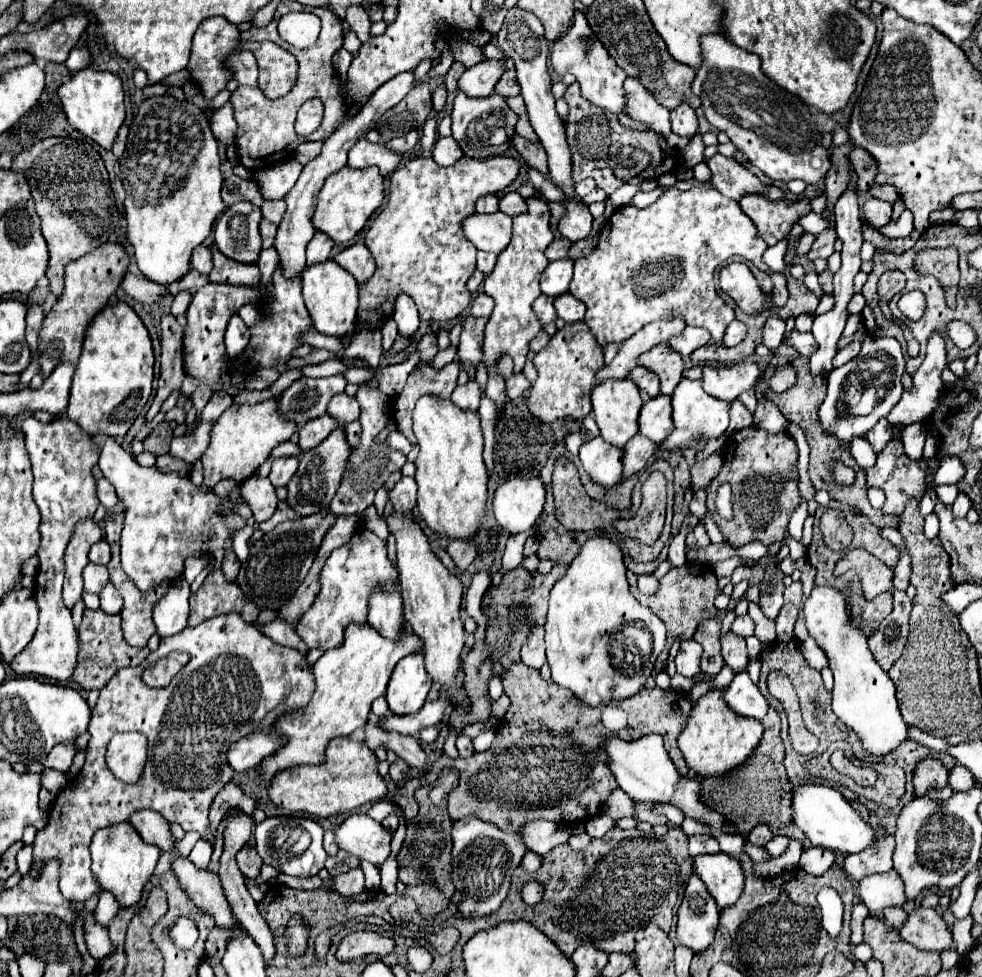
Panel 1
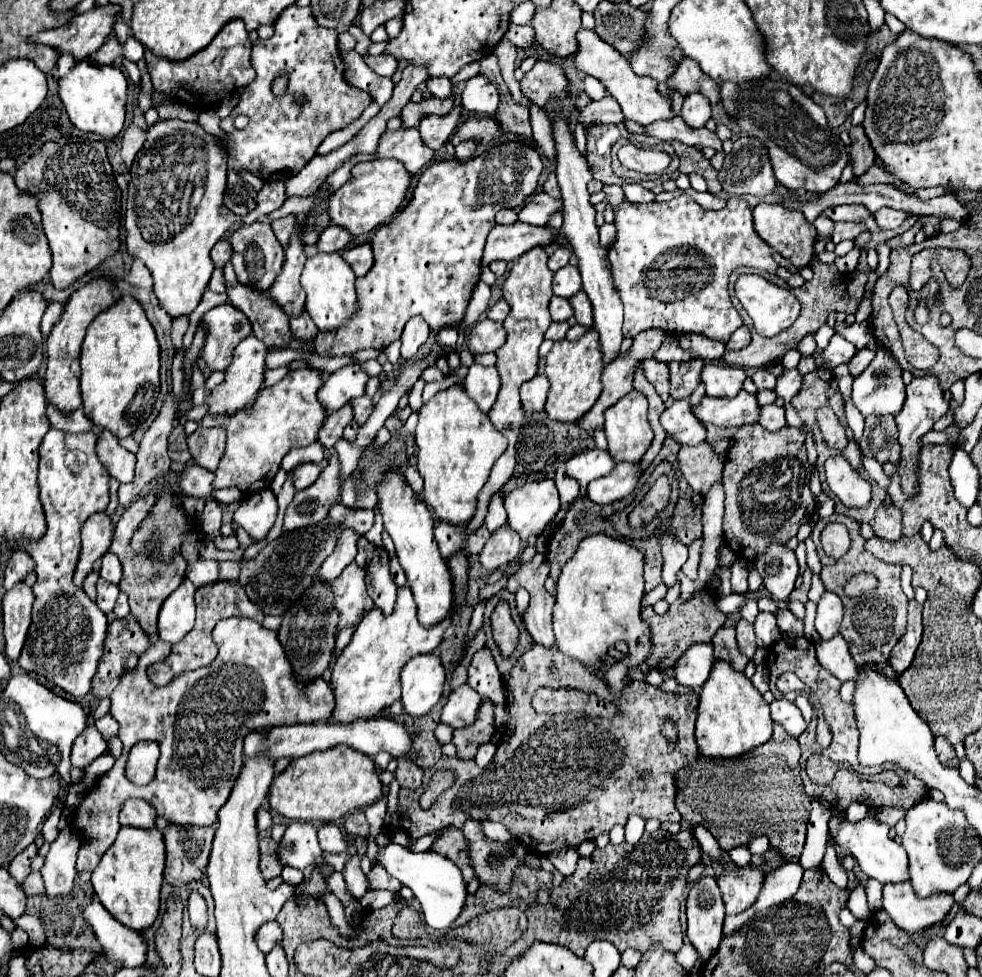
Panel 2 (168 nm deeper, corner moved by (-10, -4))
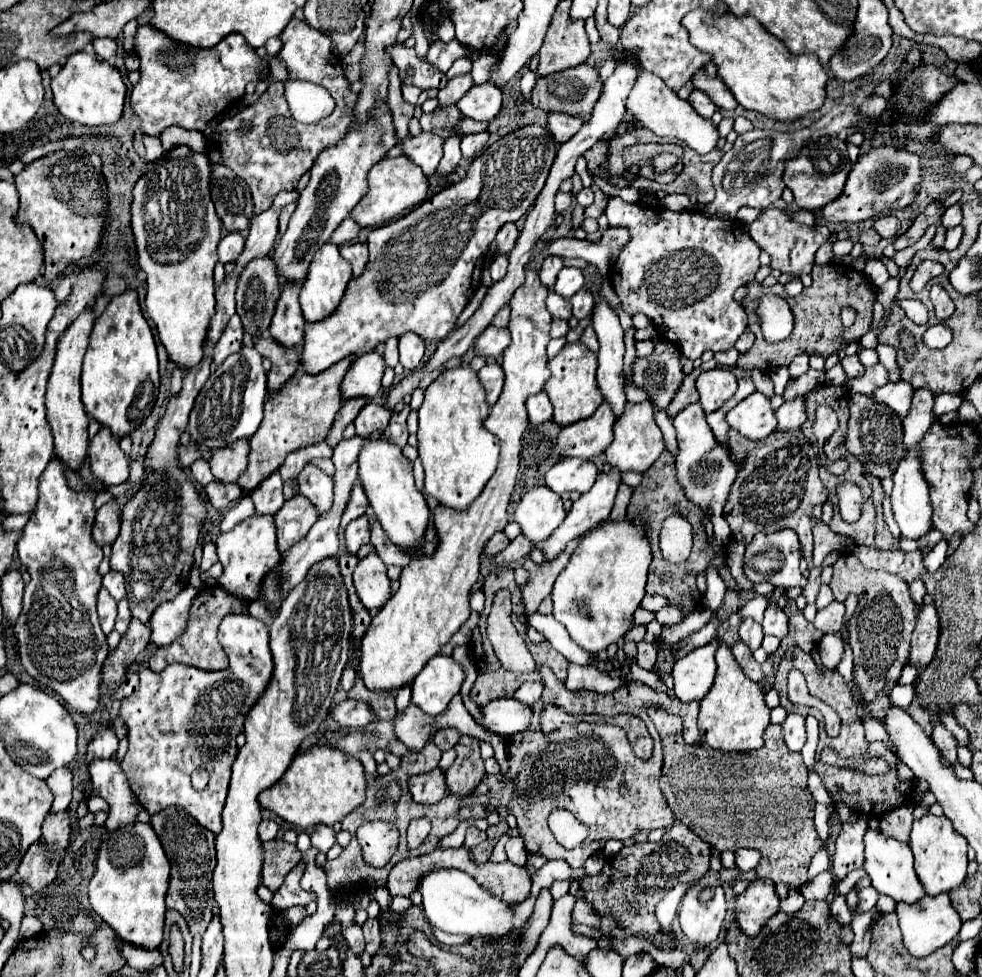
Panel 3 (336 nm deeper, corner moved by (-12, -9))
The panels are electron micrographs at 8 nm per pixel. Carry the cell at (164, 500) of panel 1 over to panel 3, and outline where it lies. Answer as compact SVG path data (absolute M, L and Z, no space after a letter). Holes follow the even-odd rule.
M101 428L97 432L97 436L89 444L87 454L89 454L91 472L107 486L123 484L129 478L127 456L123 454L119 442L107 428Z

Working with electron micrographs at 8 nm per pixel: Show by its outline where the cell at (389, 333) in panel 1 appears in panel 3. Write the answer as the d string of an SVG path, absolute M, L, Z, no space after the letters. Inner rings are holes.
M395 338L385 344L385 354L383 354L383 358L385 358L385 364L387 364L387 366L391 366L391 368L397 366L399 354L397 354L397 340L395 340Z

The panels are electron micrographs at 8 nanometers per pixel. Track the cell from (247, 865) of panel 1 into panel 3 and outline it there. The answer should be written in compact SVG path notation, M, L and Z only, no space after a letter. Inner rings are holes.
M269 840L263 842L263 876L261 884L265 884L271 892L275 892L285 876L291 872L295 864L299 864L301 854L295 844L287 844L283 840Z

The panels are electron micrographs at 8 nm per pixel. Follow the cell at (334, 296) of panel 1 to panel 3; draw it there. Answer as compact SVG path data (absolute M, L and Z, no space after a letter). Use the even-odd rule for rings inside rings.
M327 242L313 256L313 262L309 266L307 278L305 278L301 294L299 294L299 302L301 302L301 310L303 310L305 320L307 322L319 322L319 320L325 320L327 316L331 316L335 312L335 308L339 306L339 302L341 302L351 278L353 278L351 264L339 256L339 248L335 244Z

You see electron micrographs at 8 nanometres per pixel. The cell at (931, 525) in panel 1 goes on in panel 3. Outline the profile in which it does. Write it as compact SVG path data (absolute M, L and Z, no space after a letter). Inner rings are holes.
M939 540L939 542L929 550L929 554L925 554L925 568L927 568L929 572L935 572L935 570L943 564L945 556L947 556L947 542L945 542L945 540Z

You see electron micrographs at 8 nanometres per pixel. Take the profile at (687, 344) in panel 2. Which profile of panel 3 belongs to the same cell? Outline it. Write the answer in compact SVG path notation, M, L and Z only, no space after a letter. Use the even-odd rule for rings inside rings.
M731 348L731 350L725 350L725 352L717 352L717 354L715 354L715 362L717 362L719 366L733 368L735 362L737 362L737 356L739 356L739 352L737 352L735 348Z

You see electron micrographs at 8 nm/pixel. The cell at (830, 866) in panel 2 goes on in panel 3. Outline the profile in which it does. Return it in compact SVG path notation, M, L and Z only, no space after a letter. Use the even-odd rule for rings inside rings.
M840 894L833 899L833 902L831 902L831 914L835 916L835 920L837 920L839 924L843 924L843 926L851 924L849 906L847 906L845 897Z

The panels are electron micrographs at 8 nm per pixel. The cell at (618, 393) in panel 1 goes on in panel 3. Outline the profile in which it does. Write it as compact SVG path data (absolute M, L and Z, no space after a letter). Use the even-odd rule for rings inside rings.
M627 402L623 414L617 418L617 422L613 424L613 442L609 444L609 448L605 450L607 462L615 468L619 468L621 472L645 472L657 458L659 454L665 450L663 446L663 436L659 426L655 424L653 418L653 408L649 402Z

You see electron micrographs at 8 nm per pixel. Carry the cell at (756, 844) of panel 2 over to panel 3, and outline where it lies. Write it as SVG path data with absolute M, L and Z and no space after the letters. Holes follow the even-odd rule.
M753 848L735 850L735 860L737 860L737 868L741 868L745 872L745 870L751 870L751 868L757 868L757 864L761 860L761 852L753 850Z

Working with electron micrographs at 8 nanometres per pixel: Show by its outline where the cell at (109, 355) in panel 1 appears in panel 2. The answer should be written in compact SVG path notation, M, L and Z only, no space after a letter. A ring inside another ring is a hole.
M119 297L93 319L81 347L79 363L85 415L93 425L109 429L119 439L133 435L137 425L149 417L159 385L159 343L135 297Z

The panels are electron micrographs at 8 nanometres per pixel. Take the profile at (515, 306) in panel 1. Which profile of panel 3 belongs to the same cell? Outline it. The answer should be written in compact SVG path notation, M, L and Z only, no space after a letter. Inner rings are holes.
M525 270L525 284L515 292L515 296L511 298L513 302L509 304L511 344L503 352L501 364L505 372L505 386L485 420L485 428L497 434L501 440L499 466L479 498L467 510L463 510L463 514L455 514L455 510L447 510L445 506L439 506L435 510L435 530L439 536L439 546L435 554L411 560L401 572L401 586L395 596L387 602L387 606L379 610L377 616L373 616L361 642L361 658L357 666L363 684L371 692L391 696L405 684L413 682L415 674L419 674L425 662L439 654L441 646L451 640L451 636L471 614L469 592L479 576L479 558L483 546L497 530L503 530L509 522L507 504L519 468L521 436L527 428L525 400L531 394L541 392L543 384L549 378L545 352L553 320L545 304L549 292L551 290L541 284L537 270Z

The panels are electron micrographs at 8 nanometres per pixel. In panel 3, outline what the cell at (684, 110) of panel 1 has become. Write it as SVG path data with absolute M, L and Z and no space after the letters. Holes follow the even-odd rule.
M691 92L691 96L689 96L689 104L695 108L695 112L701 116L701 118L705 118L705 120L709 120L715 112L717 112L717 106L711 102L711 98L707 96L707 94L703 94L703 92Z

